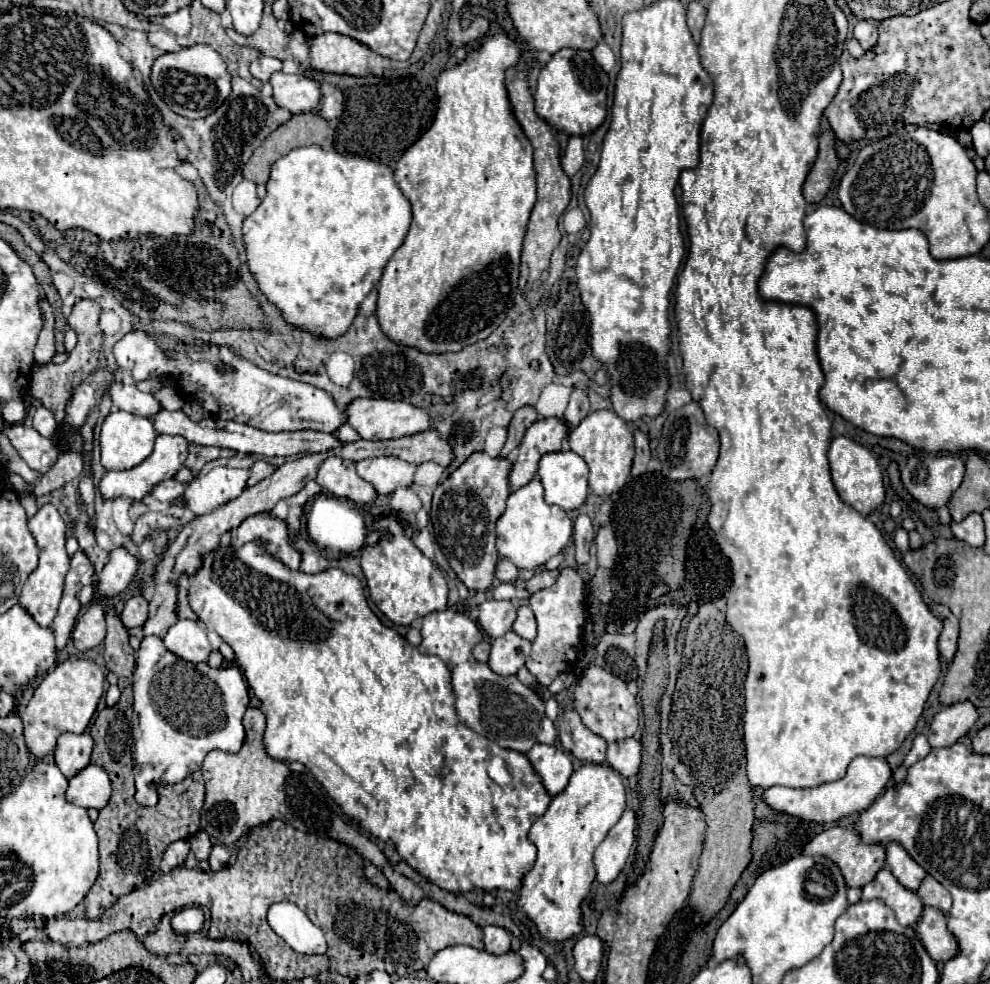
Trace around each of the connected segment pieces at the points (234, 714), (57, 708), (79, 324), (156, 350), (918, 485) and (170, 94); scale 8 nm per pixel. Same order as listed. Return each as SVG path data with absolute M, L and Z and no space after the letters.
M142 638L134 670L134 710L140 728L140 738L134 746L136 802L154 806L158 794L152 786L182 782L188 774L200 770L210 750L238 752L246 738L242 716L248 704L250 696L240 668L190 664L166 650L160 638Z
M68 658L62 664L58 664L54 670L50 670L44 680L34 690L34 696L30 698L28 706L24 708L22 720L24 720L24 740L28 750L42 758L50 754L56 746L56 738L64 732L82 734L98 706L100 696L104 694L104 672L100 666L92 660L84 658Z
M78 300L72 308L72 314L68 316L68 324L70 328L78 334L78 344L76 348L70 352L70 358L56 366L54 370L42 370L42 366L32 374L32 386L30 386L30 394L38 400L42 400L42 404L54 414L56 418L56 426L58 432L64 426L64 414L66 414L66 406L68 406L68 398L72 398L76 386L80 386L88 374L96 368L98 364L98 354L102 348L102 330L98 326L98 318L100 318L100 304L96 300Z
M132 330L114 344L114 358L120 368L130 370L136 382L166 376L176 384L180 396L184 392L186 402L198 402L206 412L216 418L234 420L264 432L334 432L340 424L346 422L346 410L338 408L332 396L328 396L324 390L308 386L306 382L296 382L266 372L254 362L238 356L230 346L202 346L200 342L194 342L176 344L174 350L176 352L168 356L168 352L156 342L154 336Z
M956 454L910 456L902 468L904 488L926 508L942 508L962 484L964 460Z
M204 44L180 48L178 52L158 56L152 64L150 80L154 90L170 106L170 110L184 118L204 118L212 114L232 92L230 74L224 60L220 58L220 54L216 54L216 50Z

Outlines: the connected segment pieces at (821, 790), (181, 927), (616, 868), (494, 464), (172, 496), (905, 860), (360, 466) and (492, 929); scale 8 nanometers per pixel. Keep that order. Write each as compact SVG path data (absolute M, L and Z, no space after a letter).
M858 756L850 762L846 776L836 782L828 782L828 784L808 788L808 790L770 786L762 792L762 800L776 812L782 812L782 814L788 814L788 816L794 816L800 820L816 822L816 824L830 824L830 822L838 822L844 816L850 816L854 812L866 810L886 788L886 782L890 778L892 778L892 770L884 758Z
M192 906L192 908L184 908L184 910L176 912L172 916L172 922L170 924L172 924L174 932L184 934L184 936L190 936L190 934L200 932L204 928L204 922L206 922L206 916L204 916L202 908Z
M626 810L618 820L618 824L608 832L604 842L594 852L596 880L600 884L610 884L620 876L634 840L636 840L636 816L632 810Z
M486 452L472 454L462 462L444 482L434 490L432 498L432 526L438 546L442 548L448 564L456 576L468 586L468 590L488 590L494 580L494 570L498 562L496 552L496 532L494 524L506 506L510 494L508 474L512 462L508 458L492 458Z
M170 478L170 480L158 482L158 484L152 488L152 494L150 494L150 496L156 498L156 500L160 500L160 502L170 504L170 502L178 500L178 498L184 494L184 490L186 490L186 484Z
M892 842L892 844L886 846L886 862L884 862L884 864L886 864L886 868L892 870L894 878L896 878L904 888L908 888L908 890L912 890L912 892L916 892L916 890L920 888L920 882L922 882L924 876L926 876L924 868L918 866L918 864L908 856L908 852L906 852L900 844L896 844L896 842Z
M378 456L356 462L358 476L370 482L378 494L390 494L396 488L410 486L414 480L414 470L416 466L394 456Z
M484 926L484 944L486 952L506 954L510 950L510 934L500 926Z

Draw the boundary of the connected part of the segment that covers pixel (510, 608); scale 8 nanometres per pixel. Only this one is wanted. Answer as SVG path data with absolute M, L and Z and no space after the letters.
M484 600L478 610L480 610L478 614L480 628L490 638L498 638L512 628L518 608L510 600Z

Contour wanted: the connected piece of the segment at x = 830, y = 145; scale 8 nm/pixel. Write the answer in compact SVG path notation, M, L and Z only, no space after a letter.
M828 130L828 132L822 132L818 136L818 140L820 140L820 150L818 150L816 162L810 168L808 178L802 186L804 198L810 204L816 204L826 196L826 192L828 192L832 180L834 180L836 168L838 168L838 156L836 156L836 150L834 150L836 134L832 130Z

